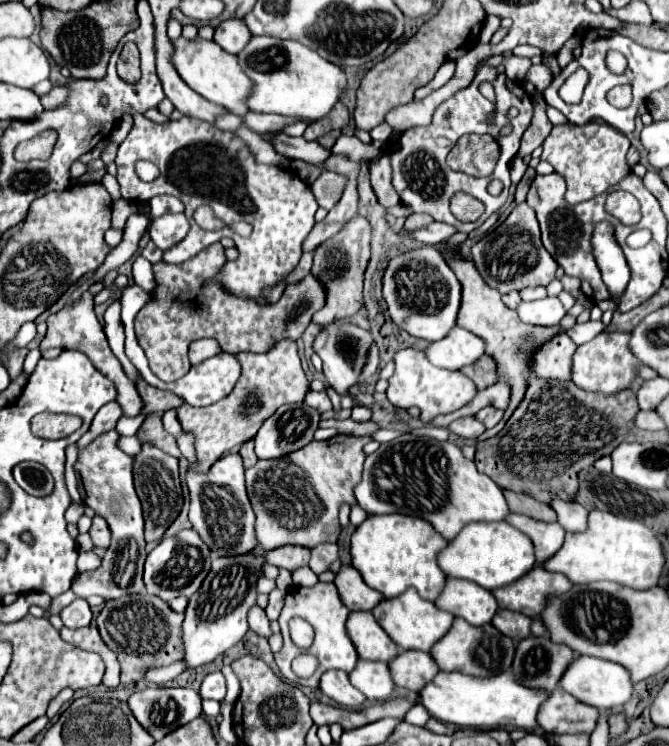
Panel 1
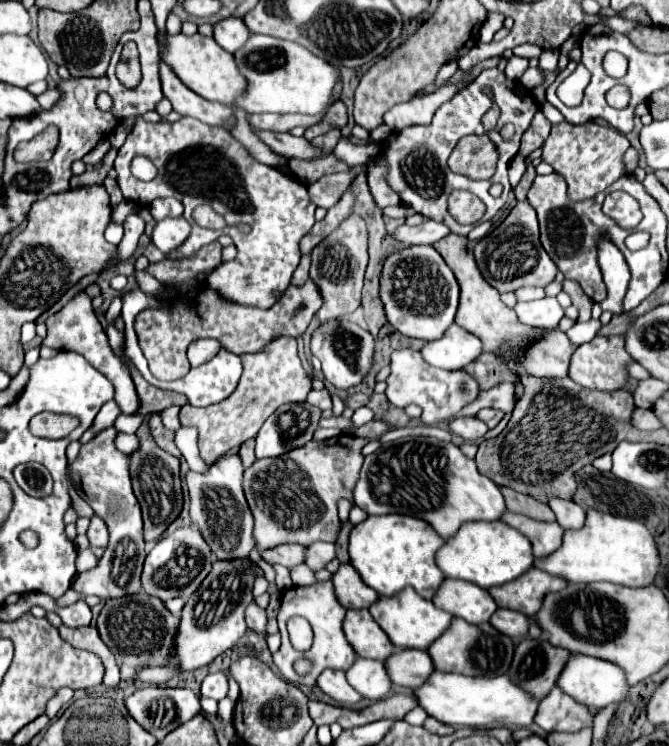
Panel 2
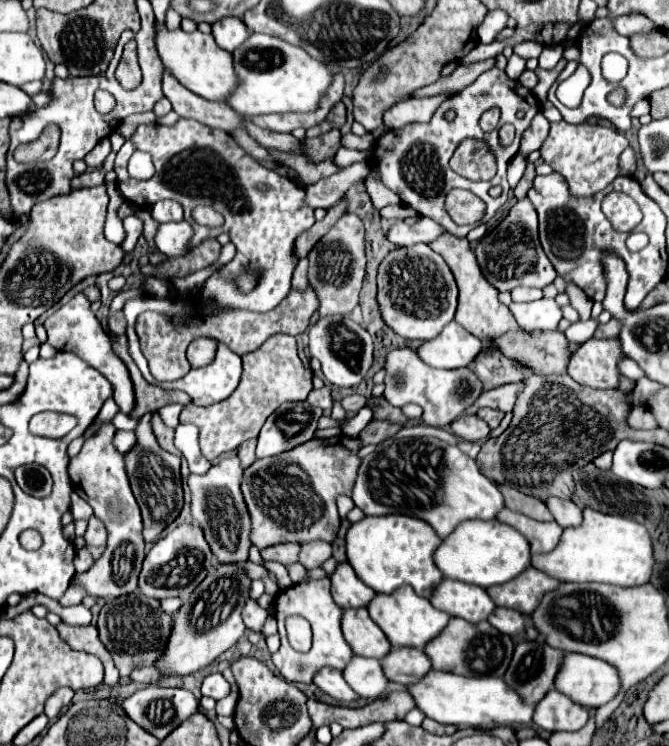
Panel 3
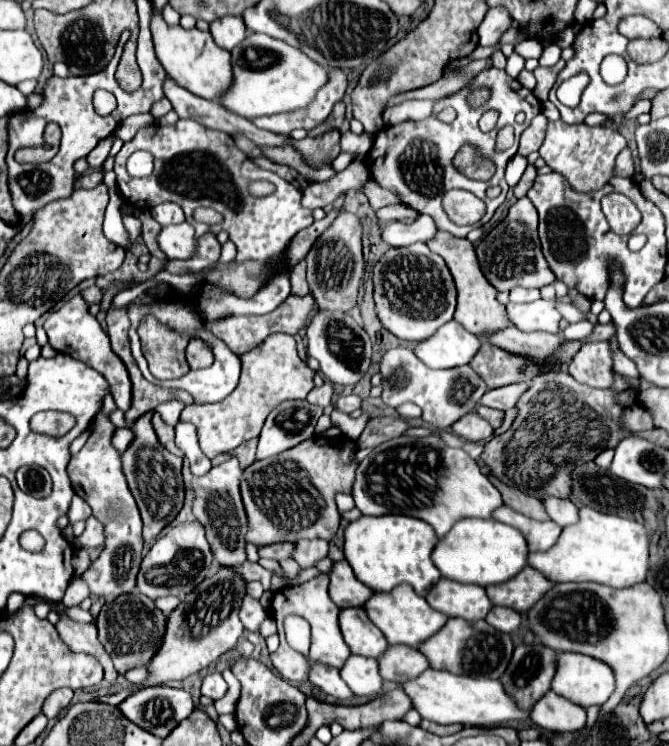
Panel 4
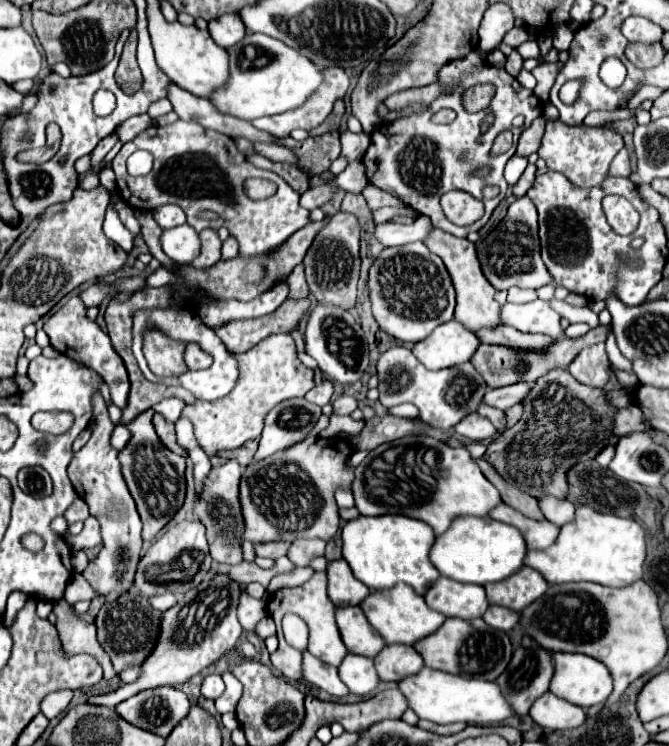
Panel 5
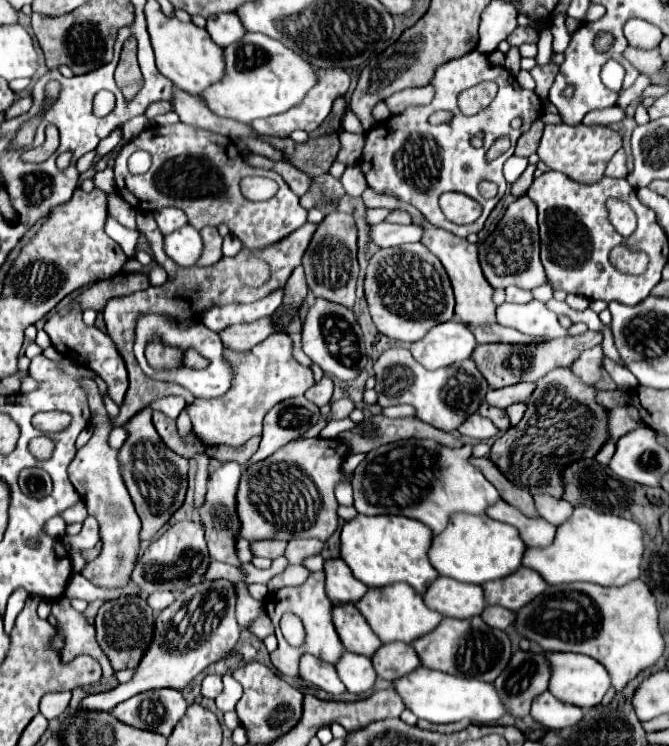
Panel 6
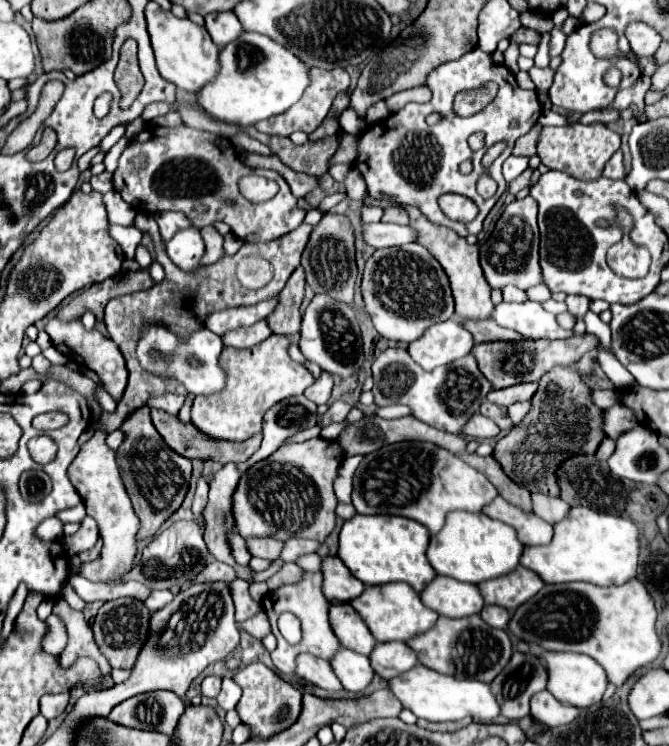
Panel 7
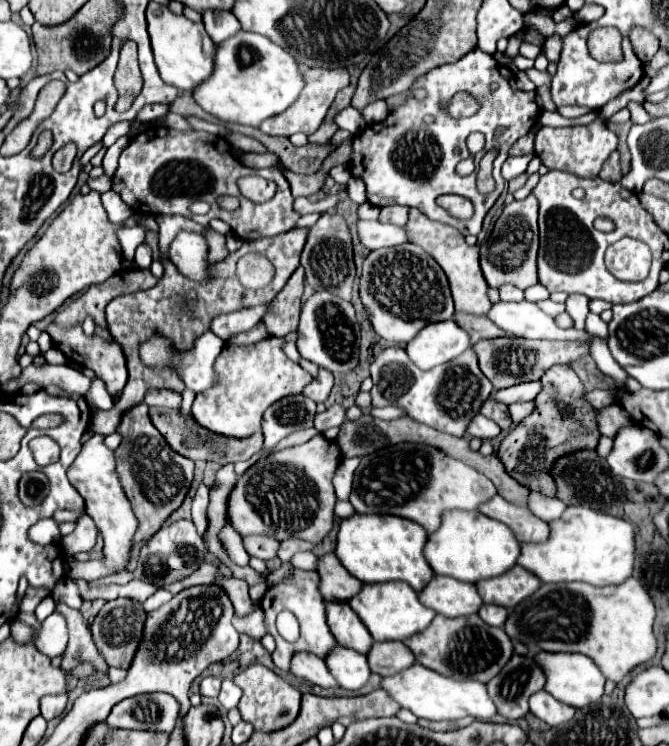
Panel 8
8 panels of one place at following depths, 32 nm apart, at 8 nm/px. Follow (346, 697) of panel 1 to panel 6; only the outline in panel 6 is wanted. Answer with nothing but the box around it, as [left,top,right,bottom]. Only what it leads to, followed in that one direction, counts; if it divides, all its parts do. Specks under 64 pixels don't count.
[300,654,346,694]

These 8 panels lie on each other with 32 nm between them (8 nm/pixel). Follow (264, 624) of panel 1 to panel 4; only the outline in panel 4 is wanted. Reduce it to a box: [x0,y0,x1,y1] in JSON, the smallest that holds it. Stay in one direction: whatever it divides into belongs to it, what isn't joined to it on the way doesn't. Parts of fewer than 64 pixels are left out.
[240,596,268,630]

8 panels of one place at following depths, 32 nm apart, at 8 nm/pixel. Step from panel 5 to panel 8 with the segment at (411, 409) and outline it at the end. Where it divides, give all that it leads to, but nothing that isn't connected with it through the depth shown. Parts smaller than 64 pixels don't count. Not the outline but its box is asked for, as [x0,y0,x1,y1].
[371,406,405,420]

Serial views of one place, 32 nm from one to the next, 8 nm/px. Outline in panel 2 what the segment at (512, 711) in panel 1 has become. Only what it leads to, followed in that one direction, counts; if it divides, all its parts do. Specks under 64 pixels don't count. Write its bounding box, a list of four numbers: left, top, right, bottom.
[414,672,538,728]

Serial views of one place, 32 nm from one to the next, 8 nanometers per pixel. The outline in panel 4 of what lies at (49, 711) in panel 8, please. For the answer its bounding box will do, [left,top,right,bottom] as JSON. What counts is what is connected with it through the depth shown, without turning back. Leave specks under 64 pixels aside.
[42,688,74,718]

